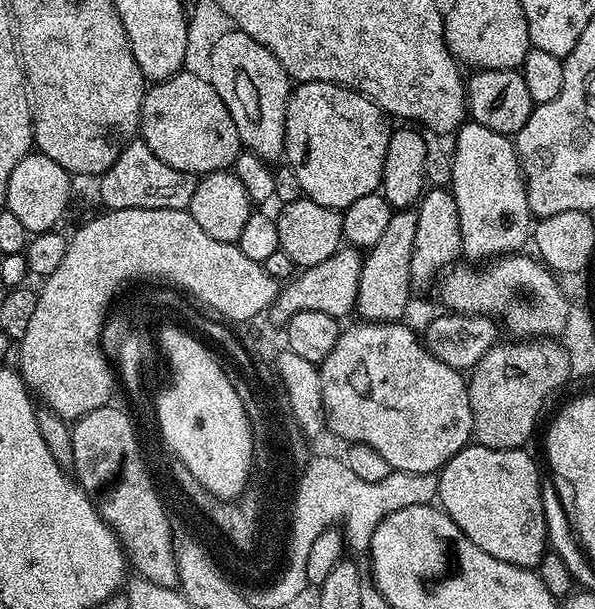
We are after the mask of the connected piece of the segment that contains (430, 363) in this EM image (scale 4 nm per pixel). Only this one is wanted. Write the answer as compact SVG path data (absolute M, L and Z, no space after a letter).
M366 321L356 322L356 327L351 327L342 332L340 334L339 340L333 345L333 349L329 354L327 354L323 358L323 362L318 364L318 371L320 375L320 393L323 398L323 414L325 416L325 427L329 432L332 431L333 434L336 435L339 439L347 439L346 442L348 444L352 443L364 443L365 445L369 445L373 449L377 449L377 453L381 453L381 457L385 457L385 461L389 461L389 465L391 466L392 471L408 471L409 473L421 473L422 475L429 475L435 472L438 472L441 468L456 455L460 451L462 447L468 446L472 442L473 439L473 411L469 409L469 393L467 392L467 379L464 378L460 372L453 370L449 365L445 365L441 361L437 361L426 349L423 348L423 340L420 338L418 334L415 335L410 331L409 328L406 327L406 322L396 321L394 323L368 323Z

